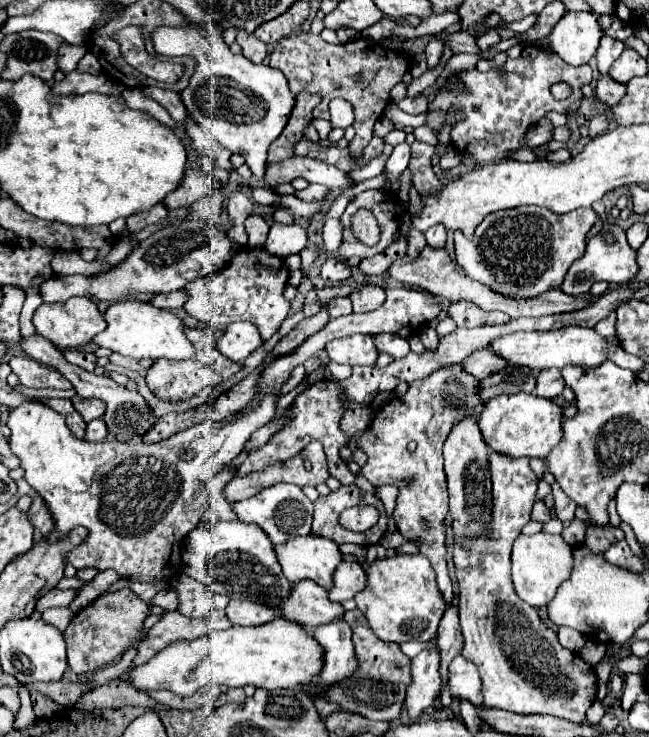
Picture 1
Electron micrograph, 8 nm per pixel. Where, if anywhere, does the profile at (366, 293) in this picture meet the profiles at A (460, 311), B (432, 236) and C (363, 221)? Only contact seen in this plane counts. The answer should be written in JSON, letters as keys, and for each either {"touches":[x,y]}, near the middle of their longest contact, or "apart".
{"A":"apart","B":"apart","C":"apart"}

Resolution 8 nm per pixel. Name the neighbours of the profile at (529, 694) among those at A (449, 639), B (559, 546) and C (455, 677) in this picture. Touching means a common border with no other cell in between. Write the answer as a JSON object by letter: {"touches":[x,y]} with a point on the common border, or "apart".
{"A":{"touches":[460,629]},"B":{"touches":[511,577]},"C":{"touches":[479,676]}}

